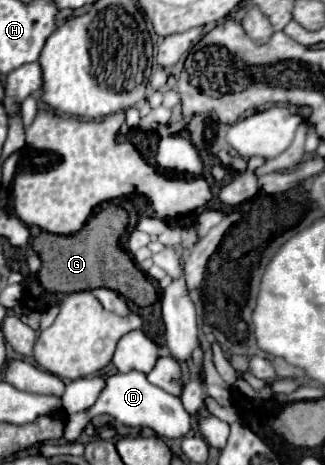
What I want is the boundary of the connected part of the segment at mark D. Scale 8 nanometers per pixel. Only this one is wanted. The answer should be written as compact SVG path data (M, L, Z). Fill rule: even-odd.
M117 372L117 374L111 374L111 376L105 378L105 388L101 390L97 402L91 408L81 412L75 412L75 414L69 414L67 410L65 411L67 413L67 420L63 436L67 442L74 442L82 434L87 423L92 418L101 416L101 414L111 416L113 420L117 420L119 424L123 424L127 428L153 428L157 434L161 434L165 438L183 438L191 430L191 416L183 408L181 400L177 396L169 394L169 392L163 392L159 386L153 386L143 372L125 372L125 374L123 372Z

